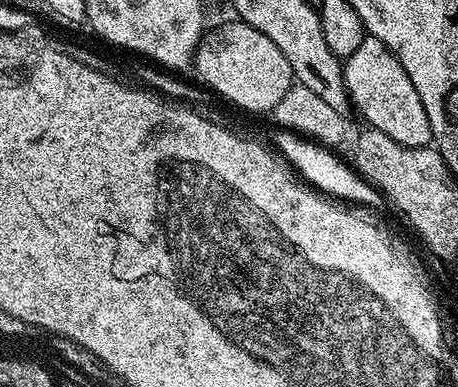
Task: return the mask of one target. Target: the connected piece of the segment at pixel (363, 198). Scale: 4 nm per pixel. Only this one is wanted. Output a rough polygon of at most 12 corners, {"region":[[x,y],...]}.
{"region":[[288,129],[275,151],[334,200],[385,207],[386,198],[333,149]]}

